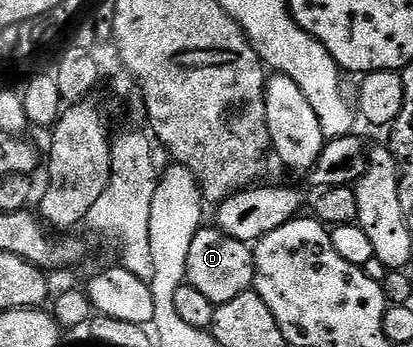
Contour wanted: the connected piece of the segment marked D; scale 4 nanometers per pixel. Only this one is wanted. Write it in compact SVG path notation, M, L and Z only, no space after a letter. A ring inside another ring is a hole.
M215 225L201 226L190 245L187 282L198 293L210 297L214 304L234 301L242 293L253 290L256 281L256 256L249 244L230 237ZM209 226L209 227L208 227Z

